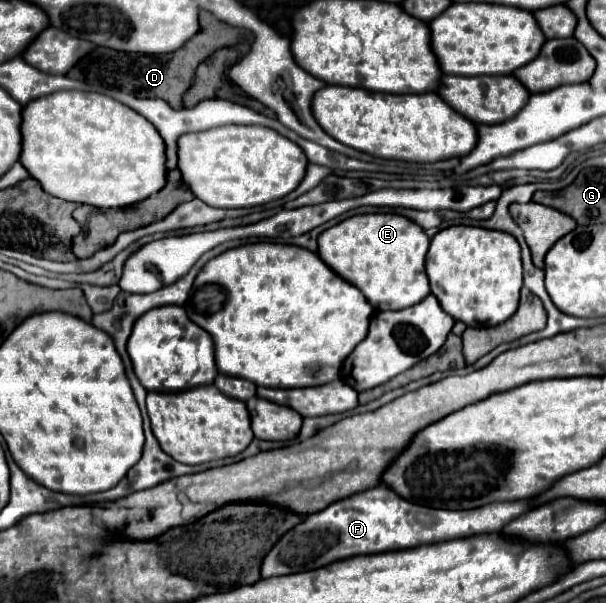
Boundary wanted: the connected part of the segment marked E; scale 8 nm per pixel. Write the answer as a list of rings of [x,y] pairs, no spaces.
[[[356,214],[318,236],[320,258],[360,288],[374,310],[402,310],[430,294],[424,268],[430,238],[424,228],[400,214]]]

